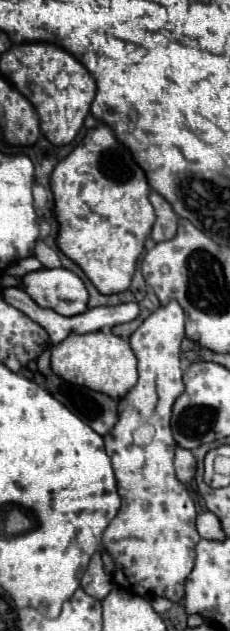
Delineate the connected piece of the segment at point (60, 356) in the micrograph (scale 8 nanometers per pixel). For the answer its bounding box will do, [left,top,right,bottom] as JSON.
[51,330,137,398]

